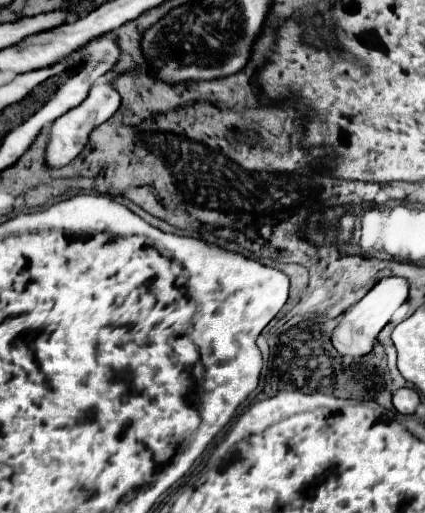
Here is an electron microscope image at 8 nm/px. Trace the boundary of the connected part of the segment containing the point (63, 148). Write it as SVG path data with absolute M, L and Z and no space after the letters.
M103 81L93 83L93 85L91 85L91 91L89 91L89 95L87 95L87 99L85 99L81 105L77 105L75 109L71 109L71 111L67 111L65 115L61 115L61 117L51 125L51 135L49 135L47 155L45 155L47 165L49 165L49 167L63 167L63 165L67 165L71 159L75 159L75 157L81 153L81 149L85 147L85 143L87 143L87 139L89 139L89 133L91 133L97 125L101 125L103 121L107 121L107 119L119 109L119 103L121 103L119 93L117 93L111 85L107 85L107 83L103 83Z

